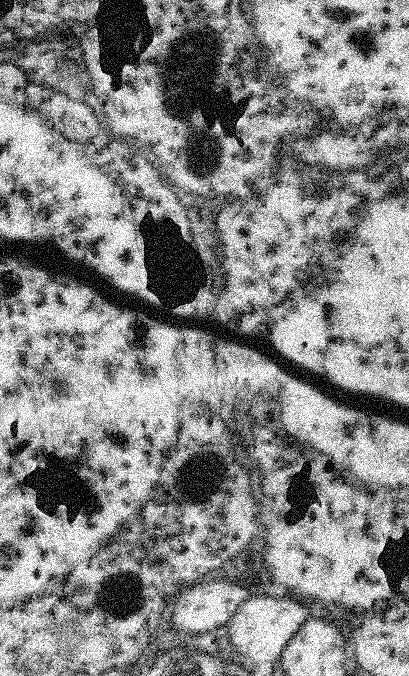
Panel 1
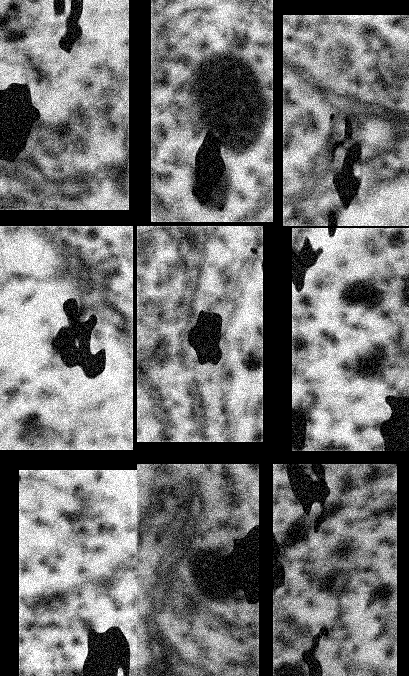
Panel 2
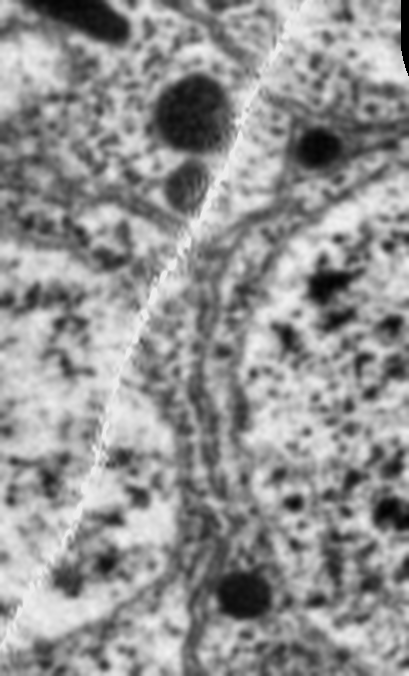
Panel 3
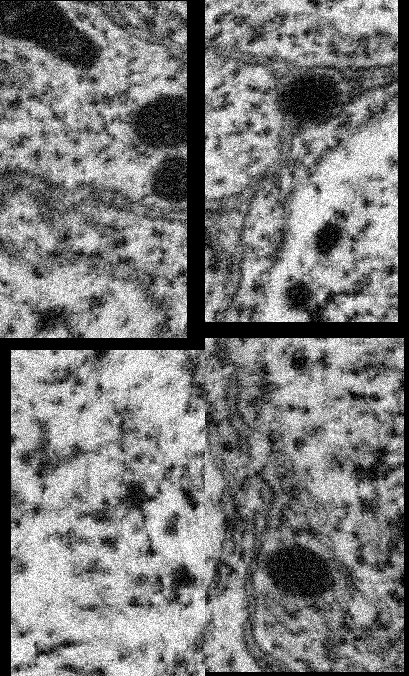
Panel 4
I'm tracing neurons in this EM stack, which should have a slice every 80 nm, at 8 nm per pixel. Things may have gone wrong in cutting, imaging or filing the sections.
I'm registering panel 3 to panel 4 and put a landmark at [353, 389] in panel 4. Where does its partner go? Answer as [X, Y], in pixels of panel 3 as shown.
[328, 434]

